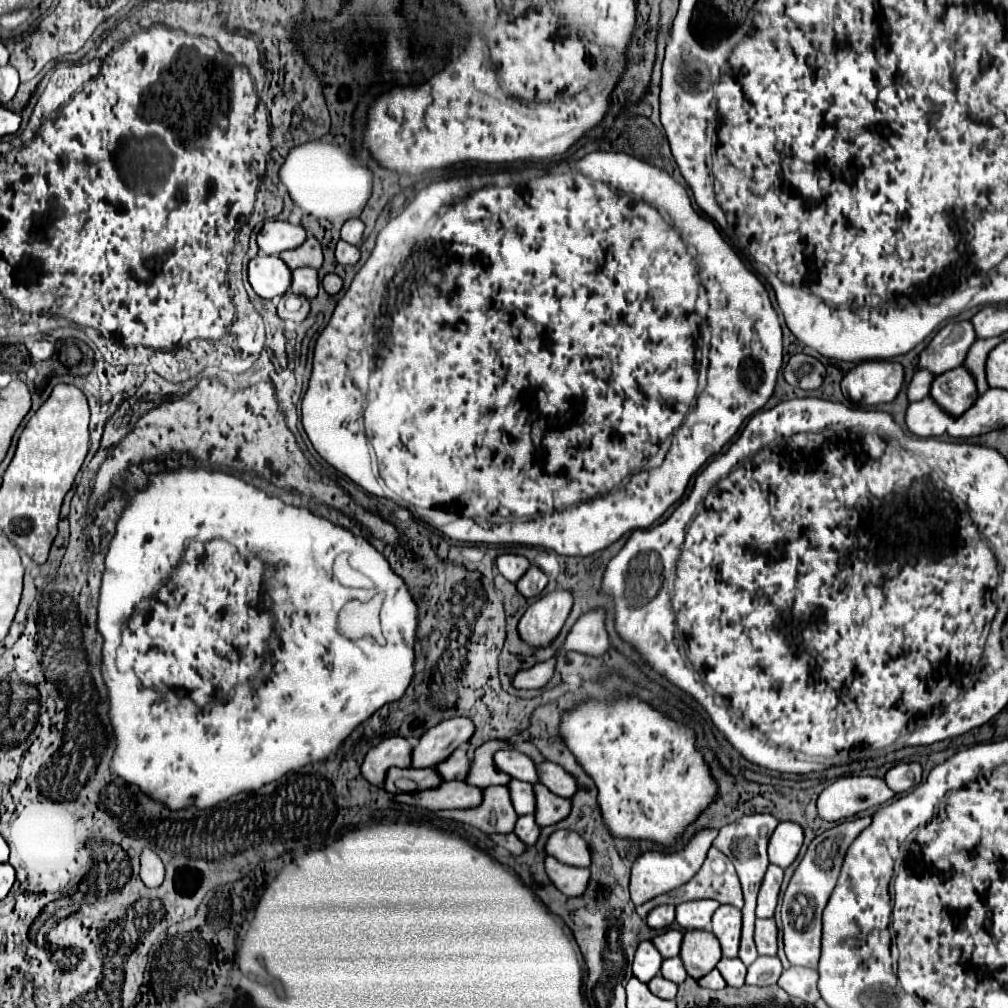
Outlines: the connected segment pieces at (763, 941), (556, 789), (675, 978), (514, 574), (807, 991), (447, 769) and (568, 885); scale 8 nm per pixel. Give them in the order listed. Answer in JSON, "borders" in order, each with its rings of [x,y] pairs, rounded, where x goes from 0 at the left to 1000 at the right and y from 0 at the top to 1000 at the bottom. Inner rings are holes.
{"borders":[[[[750,913],[750,925],[748,925],[748,935],[752,940],[754,948],[770,948],[770,917],[768,913]]],[[[540,754],[538,758],[532,760],[532,766],[534,766],[534,776],[546,782],[550,788],[558,792],[565,792],[569,788],[571,776],[569,772],[565,772],[565,768],[562,768],[562,764],[558,764],[558,760]]],[[[675,950],[659,952],[659,954],[657,954],[657,962],[655,962],[655,966],[657,966],[661,972],[667,972],[669,976],[677,976],[677,974],[681,972],[681,968],[683,968]]],[[[496,550],[492,554],[492,562],[494,562],[494,567],[506,575],[506,577],[514,577],[520,567],[524,565],[526,558],[520,554],[520,552],[512,552],[512,550]]],[[[784,958],[782,962],[776,964],[772,978],[780,982],[784,988],[790,988],[798,994],[808,996],[813,990],[812,984],[812,964],[806,960],[794,960],[794,958]]],[[[454,742],[431,762],[433,762],[433,766],[437,768],[438,774],[460,774],[464,764],[466,764],[466,754],[462,750],[462,744]]],[[[544,849],[540,853],[540,861],[542,861],[544,871],[550,875],[550,879],[558,887],[562,887],[562,889],[573,889],[573,887],[577,887],[577,883],[581,881],[581,875],[585,871],[583,861],[562,859],[562,857],[556,857],[548,849]]]]}

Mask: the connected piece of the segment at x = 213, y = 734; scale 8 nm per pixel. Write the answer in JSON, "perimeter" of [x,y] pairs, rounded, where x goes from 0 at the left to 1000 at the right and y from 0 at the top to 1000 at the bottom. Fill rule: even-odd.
{"perimeter":[[[179,464],[179,466],[165,468],[165,470],[159,470],[159,472],[149,474],[147,482],[145,482],[141,488],[137,488],[137,490],[129,496],[129,500],[125,502],[125,508],[121,510],[121,514],[119,514],[119,518],[117,518],[117,522],[115,522],[115,530],[113,530],[113,534],[111,534],[111,538],[109,538],[109,546],[107,546],[107,550],[105,550],[105,565],[103,565],[103,571],[101,571],[101,585],[99,585],[99,601],[97,601],[97,607],[125,607],[125,621],[127,621],[127,627],[125,627],[125,621],[123,621],[123,627],[121,627],[121,631],[125,633],[125,635],[123,635],[125,639],[121,637],[121,647],[127,643],[127,647],[123,647],[123,649],[125,649],[125,663],[121,663],[121,667],[117,667],[117,665],[115,665],[115,659],[113,659],[111,665],[109,665],[109,663],[103,665],[103,673],[105,673],[105,681],[107,681],[107,694],[109,694],[109,716],[111,716],[113,730],[115,730],[115,748],[113,748],[111,764],[113,764],[121,774],[125,774],[127,778],[137,778],[141,786],[149,788],[151,792],[157,792],[157,794],[165,796],[171,804],[181,802],[181,800],[188,800],[188,796],[192,796],[196,802],[206,802],[206,800],[212,800],[212,798],[216,798],[216,796],[220,796],[220,794],[228,792],[230,788],[236,788],[236,786],[242,786],[242,784],[252,784],[252,782],[256,782],[256,780],[262,780],[264,776],[272,776],[272,774],[276,774],[280,768],[284,768],[284,766],[288,766],[288,764],[296,764],[296,762],[300,762],[300,760],[304,760],[304,758],[308,758],[308,756],[323,754],[323,752],[339,738],[339,734],[341,734],[343,730],[349,728],[349,724],[351,724],[355,718],[359,718],[363,712],[367,712],[367,710],[369,710],[375,702],[379,702],[381,698],[399,692],[399,688],[403,687],[403,683],[405,683],[405,679],[407,679],[407,675],[409,675],[409,669],[411,669],[411,663],[409,663],[409,659],[411,659],[411,627],[413,627],[413,621],[415,621],[415,603],[413,603],[409,591],[405,589],[405,583],[403,583],[403,579],[399,577],[399,573],[393,571],[393,569],[389,569],[389,565],[387,565],[387,562],[385,562],[385,556],[383,556],[373,544],[369,544],[361,534],[349,532],[345,526],[341,526],[341,524],[337,524],[337,522],[329,520],[329,518],[323,516],[323,514],[312,512],[308,506],[306,506],[306,508],[290,508],[290,506],[276,508],[276,506],[280,506],[280,498],[278,498],[276,494],[266,492],[264,488],[252,484],[250,480],[240,478],[240,476],[234,474],[234,472],[228,472],[228,470],[222,470],[222,468],[206,468],[206,466],[200,466],[200,464],[196,464],[196,466]],[[252,554],[256,554],[256,556],[262,560],[262,565],[264,565],[264,567],[262,567],[262,571],[260,571],[260,577],[258,577],[258,573],[256,573],[256,569],[260,569],[260,560],[258,560],[258,558],[252,558]],[[375,588],[381,589],[379,613],[377,613],[377,617],[379,617],[379,629],[381,629],[381,633],[383,633],[383,641],[375,641],[375,637],[369,637],[367,631],[363,631],[363,633],[359,633],[359,635],[353,635],[353,637],[335,631],[335,629],[333,629],[333,611],[335,611],[337,603],[339,603],[343,597],[350,595],[364,598]],[[141,597],[149,597],[147,609],[143,611],[143,615],[141,615],[141,611],[137,611],[137,607],[133,609],[135,601],[139,601]],[[270,627],[276,629],[276,633],[278,633],[278,643],[272,643],[272,645],[270,645],[270,655],[272,655],[272,657],[270,657],[270,669],[268,669],[268,673],[264,675],[264,679],[260,679],[260,683],[258,683],[258,687],[256,687],[256,685],[250,685],[246,679],[250,677],[252,655],[254,655],[254,659],[258,657],[258,651],[262,649],[262,645],[264,645],[264,641],[266,641],[266,633],[268,633]],[[220,687],[226,687],[226,688],[222,690],[222,694],[212,692],[214,688],[220,688]]]}

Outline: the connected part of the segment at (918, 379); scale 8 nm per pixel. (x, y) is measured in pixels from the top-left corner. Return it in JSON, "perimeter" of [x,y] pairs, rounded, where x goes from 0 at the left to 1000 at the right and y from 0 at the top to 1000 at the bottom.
{"perimeter":[[[911,367],[905,375],[905,379],[901,381],[901,387],[899,387],[899,393],[903,399],[909,399],[909,397],[917,397],[923,389],[923,381],[925,381],[925,371],[921,367]]]}

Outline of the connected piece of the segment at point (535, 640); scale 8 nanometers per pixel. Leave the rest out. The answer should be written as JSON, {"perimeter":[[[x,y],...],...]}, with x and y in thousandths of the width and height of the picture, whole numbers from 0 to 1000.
{"perimeter":[[[550,585],[542,591],[534,593],[518,611],[514,625],[518,635],[528,641],[542,641],[546,639],[556,623],[560,621],[565,605],[567,605],[569,591],[565,585]]]}

